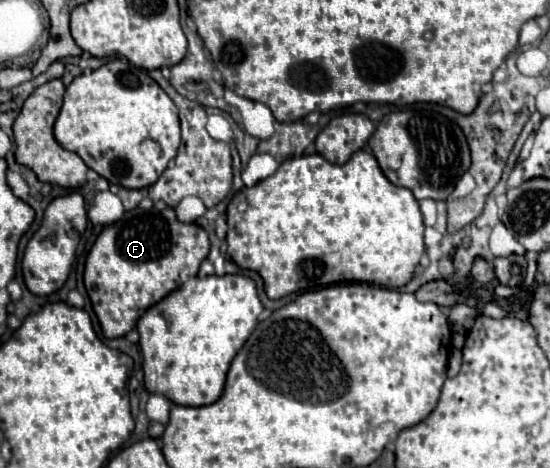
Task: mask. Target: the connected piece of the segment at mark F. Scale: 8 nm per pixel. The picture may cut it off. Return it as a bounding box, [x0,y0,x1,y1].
[84,208,210,336]

